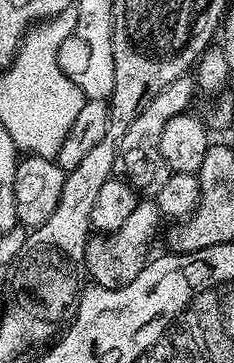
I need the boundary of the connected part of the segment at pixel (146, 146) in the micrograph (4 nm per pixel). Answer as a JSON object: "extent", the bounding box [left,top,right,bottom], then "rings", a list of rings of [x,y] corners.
{"extent":[118,74,196,194],"rings":[[[187,74],[176,78],[176,82],[168,82],[152,102],[148,102],[146,109],[132,122],[132,126],[124,134],[123,147],[118,149],[118,164],[121,175],[127,184],[131,184],[136,190],[146,194],[157,193],[164,186],[164,182],[171,176],[172,171],[165,164],[160,152],[160,136],[164,126],[176,115],[185,113],[190,108],[189,104],[194,100],[196,93],[196,80],[193,75]]]}

